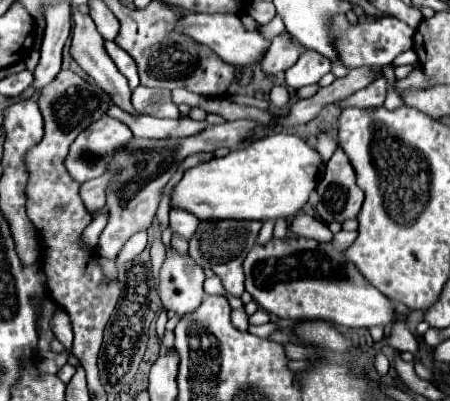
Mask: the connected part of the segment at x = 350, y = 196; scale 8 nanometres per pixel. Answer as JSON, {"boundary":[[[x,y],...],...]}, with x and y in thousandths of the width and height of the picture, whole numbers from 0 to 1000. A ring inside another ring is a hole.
{"boundary":[[[756,364],[729,399],[724,434],[716,439],[702,479],[711,489],[702,524],[720,554],[764,554],[769,544],[796,539],[809,479],[791,459],[791,429]]]}

